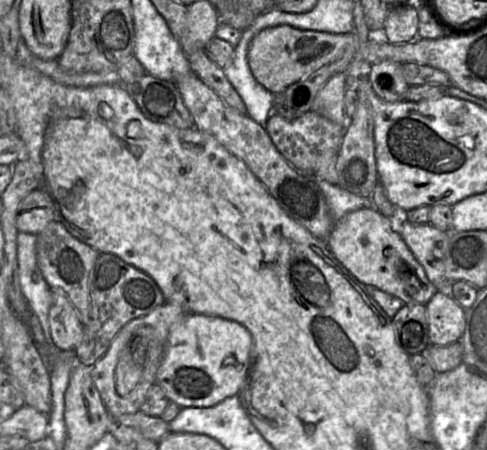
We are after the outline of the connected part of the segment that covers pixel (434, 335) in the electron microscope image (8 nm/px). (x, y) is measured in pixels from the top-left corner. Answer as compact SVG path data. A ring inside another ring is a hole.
M437 292L426 304L429 344L446 346L460 341L466 327L466 310L450 293Z

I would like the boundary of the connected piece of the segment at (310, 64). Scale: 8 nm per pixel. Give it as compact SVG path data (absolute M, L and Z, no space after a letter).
M288 25L268 27L261 30L251 40L247 60L256 81L272 94L278 94L288 86L340 58L345 48L355 43L355 38L353 32L329 34L300 30Z

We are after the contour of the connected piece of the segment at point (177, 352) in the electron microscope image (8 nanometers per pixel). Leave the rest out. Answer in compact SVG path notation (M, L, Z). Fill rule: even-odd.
M185 313L169 332L163 360L157 371L157 383L169 399L182 408L214 406L240 394L250 367L252 346L251 333L239 322L219 316Z

